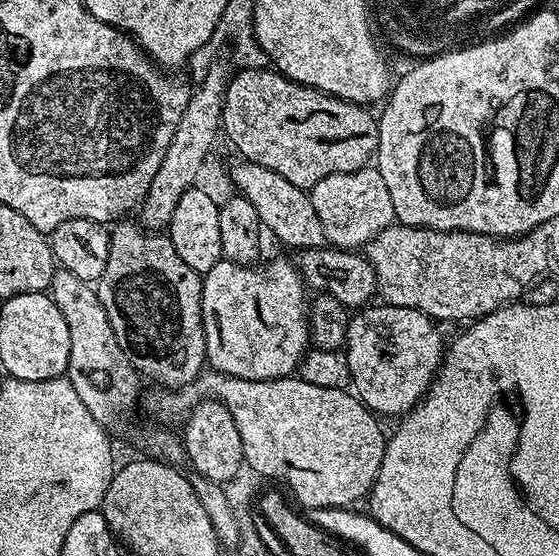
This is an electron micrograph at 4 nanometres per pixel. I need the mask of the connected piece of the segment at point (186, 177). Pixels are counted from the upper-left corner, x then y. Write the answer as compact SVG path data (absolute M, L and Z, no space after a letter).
M214 61L205 68L203 74L205 75L198 87L196 85L191 92L188 105L181 114L180 125L176 125L176 133L172 133L172 141L168 145L164 161L156 177L152 177L152 185L140 204L140 212L142 211L140 223L147 229L169 228L170 218L176 209L176 201L180 201L186 190L199 182L208 163L206 154L209 153L210 146L217 141L218 135L220 139L223 97L229 83L230 69Z

